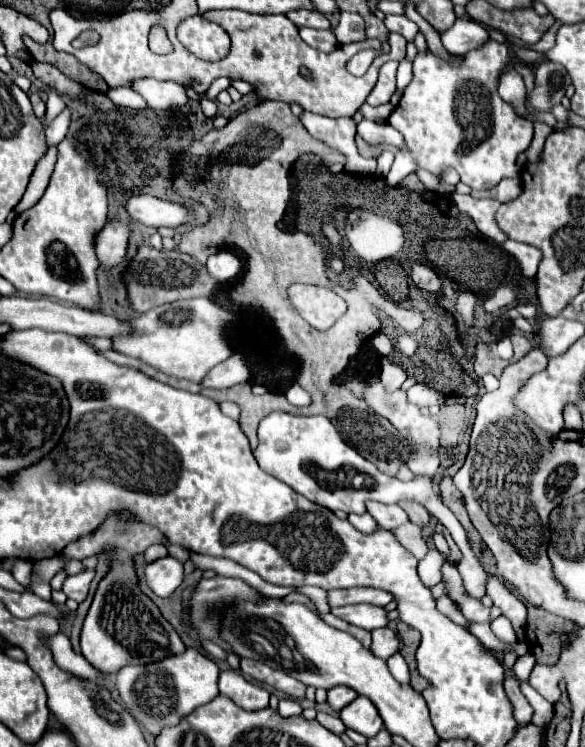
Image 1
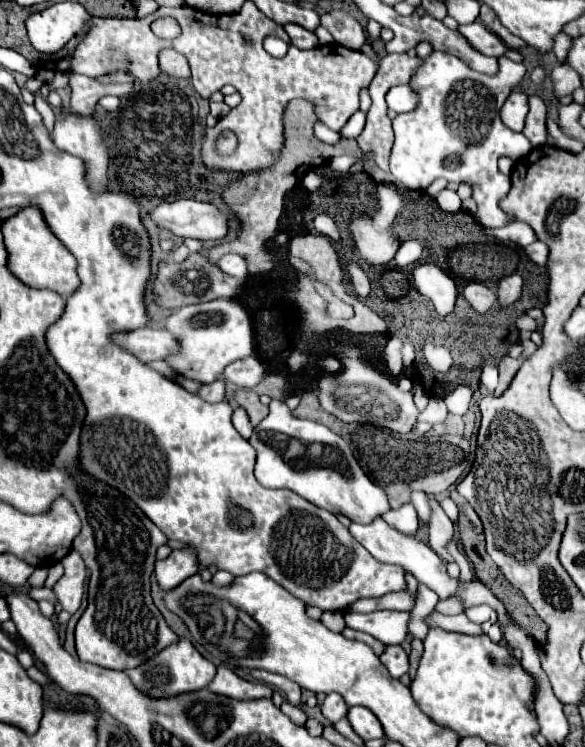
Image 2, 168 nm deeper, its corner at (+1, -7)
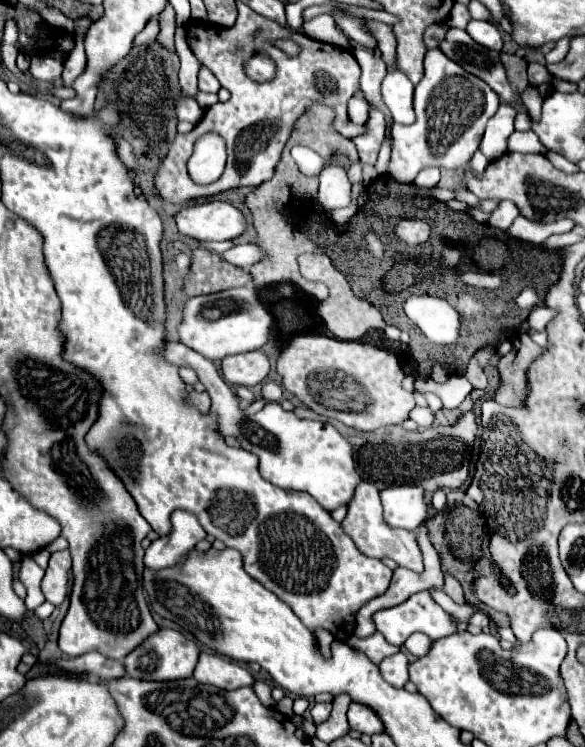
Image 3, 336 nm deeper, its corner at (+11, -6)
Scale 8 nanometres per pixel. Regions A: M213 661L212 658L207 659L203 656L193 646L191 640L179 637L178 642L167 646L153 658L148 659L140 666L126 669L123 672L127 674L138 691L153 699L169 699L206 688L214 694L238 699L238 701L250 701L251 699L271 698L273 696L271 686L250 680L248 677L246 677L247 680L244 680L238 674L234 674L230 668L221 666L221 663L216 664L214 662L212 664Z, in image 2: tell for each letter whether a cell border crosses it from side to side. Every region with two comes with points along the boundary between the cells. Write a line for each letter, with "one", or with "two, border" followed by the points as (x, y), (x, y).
A: two, border (217, 664), (213, 676), (208, 687)

